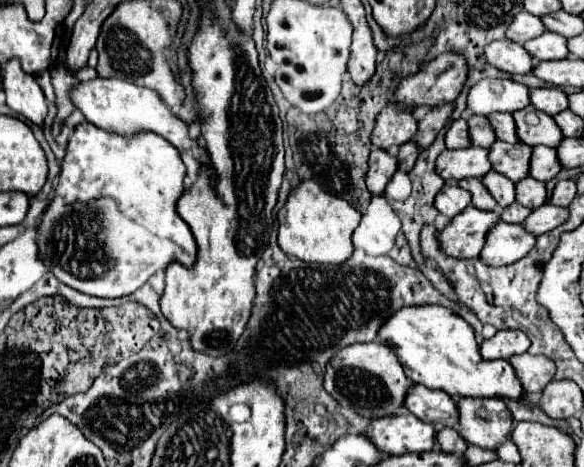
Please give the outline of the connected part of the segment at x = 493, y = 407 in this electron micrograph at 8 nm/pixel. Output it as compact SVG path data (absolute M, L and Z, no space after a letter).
M457 398L459 434L465 442L495 450L513 430L511 412L501 398Z

